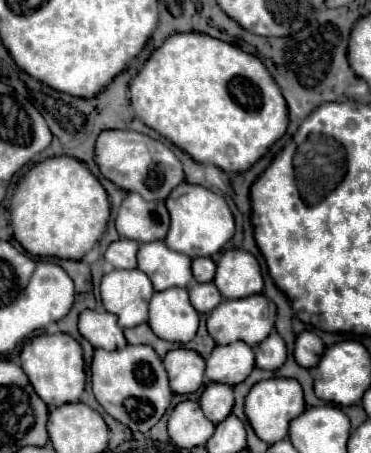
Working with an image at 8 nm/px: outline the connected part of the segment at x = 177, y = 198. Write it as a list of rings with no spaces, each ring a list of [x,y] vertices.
[[[182,183],[166,199],[166,207],[170,211],[172,223],[170,223],[170,231],[164,241],[168,243],[168,247],[172,247],[178,253],[188,255],[190,259],[218,255],[222,251],[222,247],[234,235],[234,217],[232,217],[228,203],[224,201],[222,195],[218,195],[206,187]]]

